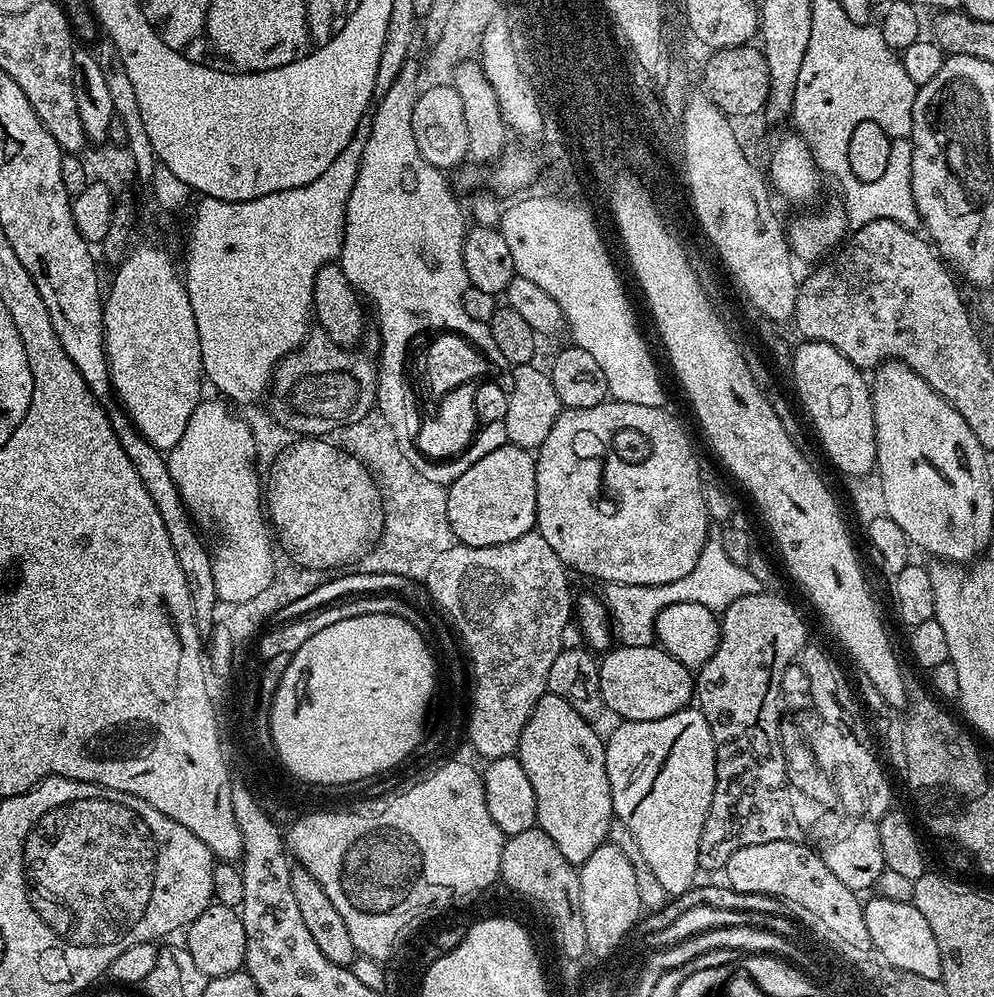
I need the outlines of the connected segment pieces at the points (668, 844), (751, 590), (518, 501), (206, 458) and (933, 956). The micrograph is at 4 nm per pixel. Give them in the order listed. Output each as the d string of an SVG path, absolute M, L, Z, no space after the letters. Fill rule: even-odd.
M689 706L678 710L674 714L670 714L666 718L658 718L657 720L626 720L617 723L617 725L617 728L609 736L606 736L606 743L604 745L606 778L610 782L612 811L619 823L630 826L630 834L634 834L634 839L638 841L638 846L642 849L642 854L645 856L646 862L650 862L650 870L654 870L658 882L662 882L662 886L668 892L669 897L681 896L689 888L693 887L694 881L697 879L695 876L696 872L698 873L698 842L702 838L702 830L708 817L710 802L714 798L714 786L716 785L716 747L714 746L714 738L710 730L710 722L704 717L699 707Z
M710 538L705 542L702 554L698 554L698 562L694 562L694 570L690 570L686 578L678 578L669 584L604 584L602 590L611 627L616 627L616 636L620 639L617 641L623 646L641 644L640 624L651 629L656 623L656 616L666 604L694 602L713 610L723 610L730 606L730 602L738 602L738 598L746 594L758 594L761 591L750 569L735 563L725 553L718 538Z
M515 442L479 458L447 490L453 537L466 546L514 542L514 538L536 528L536 456Z
M201 399L190 415L181 441L171 448L166 459L188 511L193 517L213 524L220 535L212 556L216 599L236 604L257 597L270 586L278 560L272 553L274 536L262 507L262 476L256 473L256 440L247 419L235 416L227 408L229 405L224 404Z
M879 894L873 897L862 908L862 918L866 922L866 930L870 932L868 944L872 948L876 947L881 958L897 968L897 973L922 974L922 978L939 980L942 958L938 954L938 942L934 942L934 933L926 923L926 918L922 918L912 903L890 902L890 898Z

